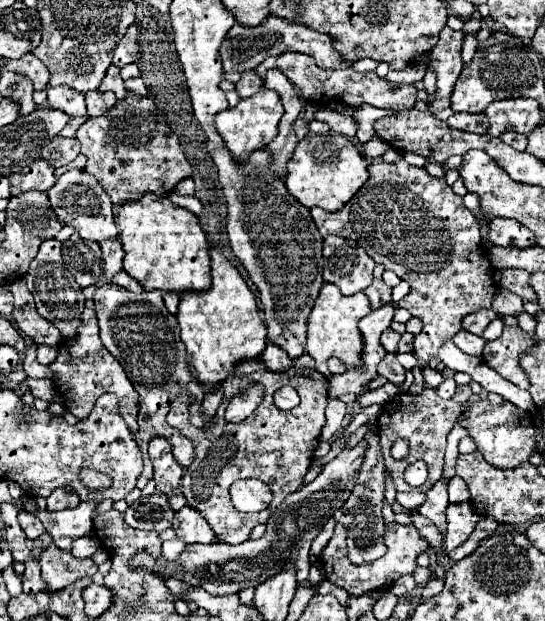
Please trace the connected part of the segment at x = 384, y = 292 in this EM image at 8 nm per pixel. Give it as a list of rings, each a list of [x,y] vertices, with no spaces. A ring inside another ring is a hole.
[[[381,264],[375,266],[375,270],[373,270],[373,282],[371,282],[371,286],[365,290],[367,298],[371,300],[371,310],[377,310],[377,308],[385,306],[385,302],[393,302],[393,298],[391,298],[391,286],[387,286],[387,284],[383,282],[383,278],[381,278],[383,270],[385,270],[385,268],[383,268]]]

